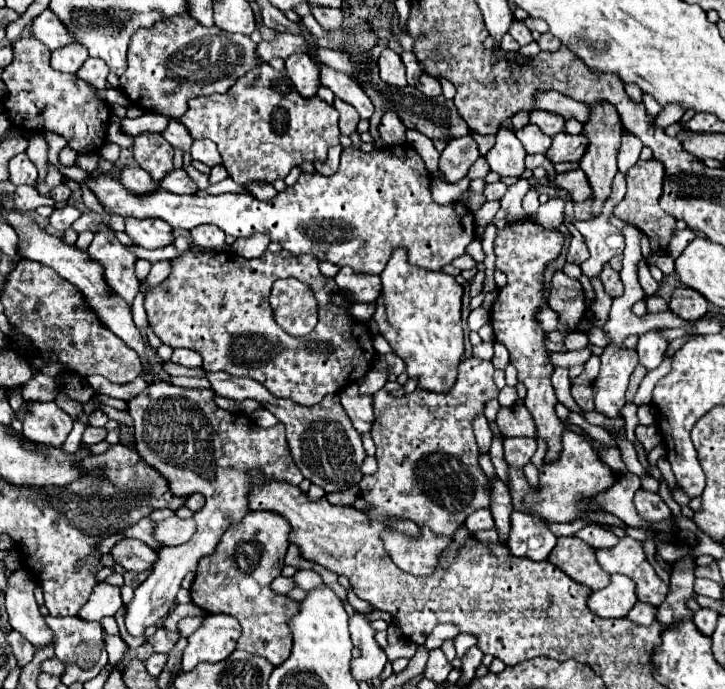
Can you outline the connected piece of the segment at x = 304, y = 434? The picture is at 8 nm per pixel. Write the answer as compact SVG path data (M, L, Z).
M206 372L208 382L212 384L214 392L222 398L230 400L246 400L254 398L264 404L284 426L286 426L286 438L288 446L292 452L292 458L304 478L308 478L312 484L320 486L326 494L332 492L342 492L362 480L360 466L366 458L366 450L362 446L362 438L358 430L352 426L346 410L340 404L338 394L334 396L324 396L322 402L314 406L302 406L294 404L292 400L282 400L272 396L260 382L254 382L252 378L236 378L230 376L228 372Z

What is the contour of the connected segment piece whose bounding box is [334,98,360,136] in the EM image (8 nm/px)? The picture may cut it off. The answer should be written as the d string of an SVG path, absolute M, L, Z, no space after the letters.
M334 98L334 108L340 112L340 132L344 136L350 136L352 132L356 132L356 126L360 122L358 112L354 112L354 108L338 98Z

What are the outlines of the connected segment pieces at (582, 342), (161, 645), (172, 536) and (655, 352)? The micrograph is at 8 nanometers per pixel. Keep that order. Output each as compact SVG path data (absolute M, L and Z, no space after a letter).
M576 330L566 335L564 343L568 351L574 351L586 347L589 339L586 333Z
M158 628L156 634L146 642L150 642L154 652L170 652L172 646L176 644L176 640L178 640L178 634L172 634L172 632L164 630L164 628Z
M172 516L160 524L156 524L154 528L154 538L162 544L162 546L178 546L184 544L192 538L196 530L196 524L192 518L188 520L180 520L178 516Z
M648 332L648 334L642 334L640 340L638 340L638 346L636 346L636 352L638 352L638 362L646 368L646 370L654 370L660 366L662 358L664 358L664 352L668 348L668 342L660 336L660 332Z

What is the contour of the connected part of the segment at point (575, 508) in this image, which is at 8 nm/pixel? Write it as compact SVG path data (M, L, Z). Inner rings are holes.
M564 432L562 446L564 448L562 448L562 456L558 458L558 462L544 464L540 468L540 488L538 490L532 490L528 486L522 470L510 468L508 478L510 478L510 494L512 494L514 510L538 512L548 522L572 522L572 520L580 518L582 510L594 510L594 508L586 508L582 504L582 498L608 490L616 482L616 474L612 474L610 468L606 464L602 464L596 450L580 434Z

